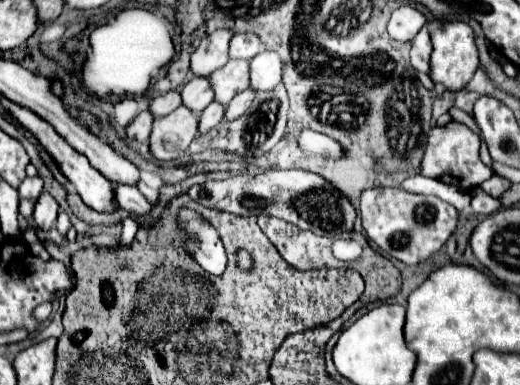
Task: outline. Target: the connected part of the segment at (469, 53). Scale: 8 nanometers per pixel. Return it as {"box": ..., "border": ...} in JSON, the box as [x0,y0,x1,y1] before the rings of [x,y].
{"box":[430,21,480,91],"border":[[[436,21],[430,25],[430,39],[434,43],[434,51],[430,59],[430,65],[432,65],[430,79],[434,83],[444,85],[448,91],[462,89],[480,65],[472,27],[464,21]]]}

